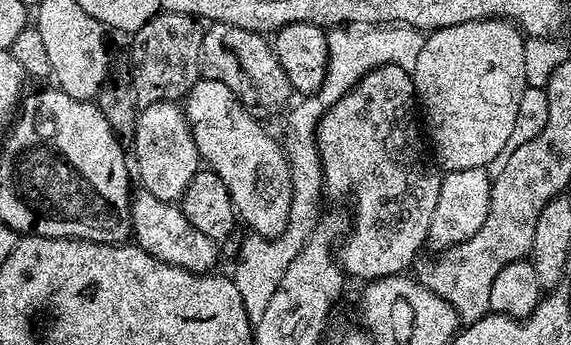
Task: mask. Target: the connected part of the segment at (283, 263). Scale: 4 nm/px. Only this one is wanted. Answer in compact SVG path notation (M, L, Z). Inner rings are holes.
M402 24L398 28L402 32L402 40L392 40L392 44L388 44L386 50L382 50L382 54L374 54L374 60L368 54L336 54L334 64L328 64L322 88L315 94L299 99L300 102L287 111L289 114L284 124L284 134L280 136L280 143L285 155L293 161L289 168L292 192L289 222L283 234L277 238L247 233L248 236L240 246L238 260L232 272L233 282L242 295L243 306L249 318L255 320L262 316L270 304L271 297L274 296L275 289L278 288L284 271L308 242L309 236L319 227L320 202L324 200L325 193L324 174L319 163L316 163L313 157L310 159L310 152L312 153L314 148L315 130L319 126L320 117L323 113L329 113L333 109L332 106L337 107L342 96L350 90L344 86L344 82L348 82L352 88L370 71L380 66L394 65L409 72L416 66L423 40L408 40L409 26ZM340 56L344 56L344 60L340 60Z

